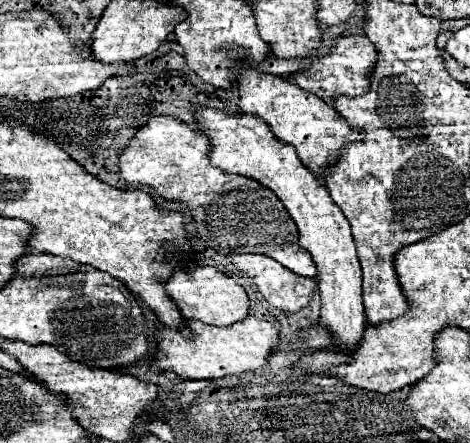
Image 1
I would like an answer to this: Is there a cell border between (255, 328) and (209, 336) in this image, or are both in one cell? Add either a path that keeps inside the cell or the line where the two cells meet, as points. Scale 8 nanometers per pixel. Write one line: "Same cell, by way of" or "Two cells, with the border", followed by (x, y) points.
Same cell, by way of (232, 340)

